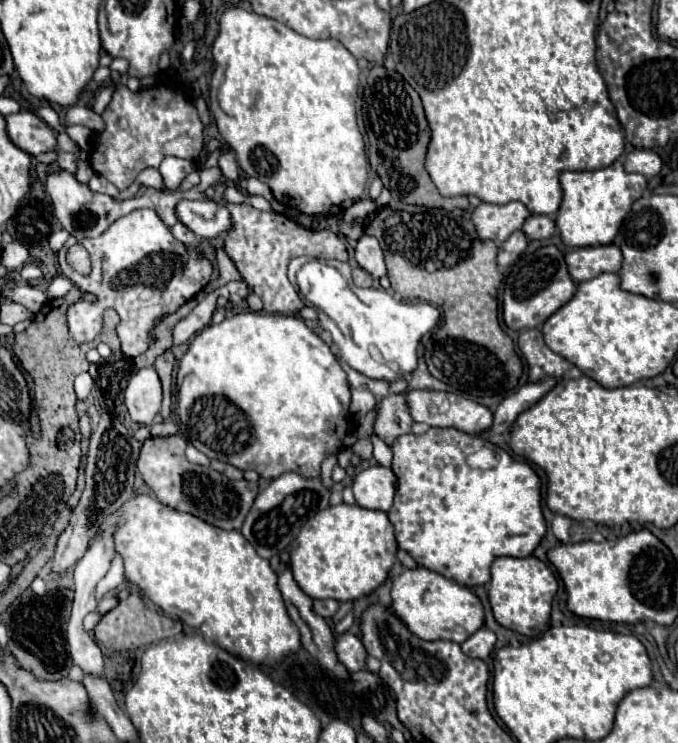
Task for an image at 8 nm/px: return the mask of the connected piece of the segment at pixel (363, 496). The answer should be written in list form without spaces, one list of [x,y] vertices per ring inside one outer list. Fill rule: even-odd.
[[[371,465],[355,475],[353,495],[357,505],[365,509],[389,511],[393,505],[393,495],[397,489],[397,477],[391,467]]]

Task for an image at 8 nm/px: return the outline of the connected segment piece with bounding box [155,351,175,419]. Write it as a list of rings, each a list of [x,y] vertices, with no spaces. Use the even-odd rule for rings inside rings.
[[[167,351],[167,355],[161,355],[155,363],[155,371],[163,383],[163,407],[161,407],[161,417],[167,419],[169,417],[169,407],[171,407],[171,375],[173,375],[173,363],[175,357],[171,351]]]

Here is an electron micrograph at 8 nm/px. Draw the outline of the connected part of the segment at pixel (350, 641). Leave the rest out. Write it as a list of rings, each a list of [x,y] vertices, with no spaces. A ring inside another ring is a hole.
[[[343,633],[343,635],[337,635],[335,637],[335,649],[337,649],[337,655],[339,655],[339,661],[351,671],[365,671],[367,665],[367,651],[365,651],[365,645],[361,643],[359,637],[351,635],[351,633]]]

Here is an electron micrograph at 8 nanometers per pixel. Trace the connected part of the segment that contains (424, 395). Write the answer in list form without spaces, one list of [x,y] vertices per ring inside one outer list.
[[[409,391],[411,417],[431,427],[455,427],[463,433],[483,433],[493,423],[493,413],[475,401],[443,391]]]

